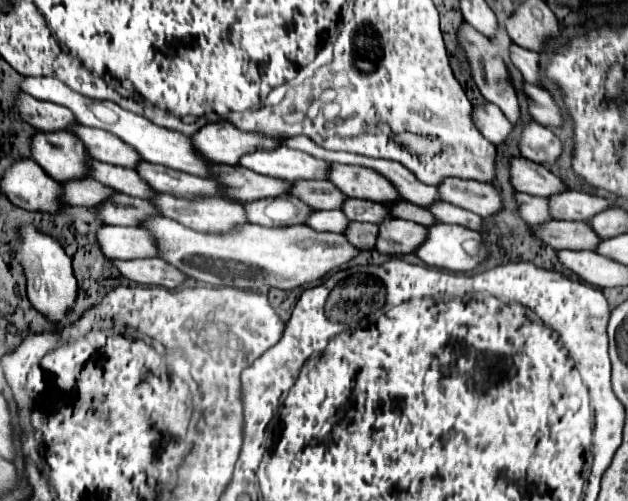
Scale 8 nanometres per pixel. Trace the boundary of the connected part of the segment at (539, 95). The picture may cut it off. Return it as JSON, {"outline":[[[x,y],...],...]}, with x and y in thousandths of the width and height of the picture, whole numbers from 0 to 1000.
{"outline":[[[834,166],[834,186],[841,190],[844,206],[844,230],[850,234],[850,242],[857,242],[860,250],[895,250],[898,230],[895,218],[882,206],[882,198],[876,194],[873,182],[866,182],[863,174]]]}

